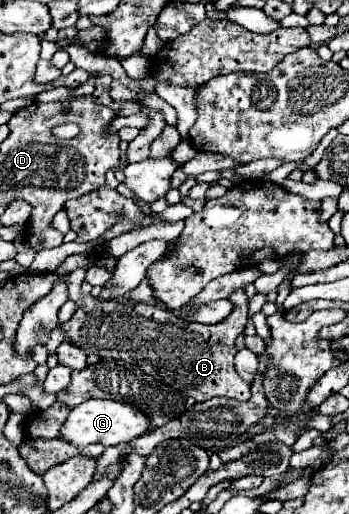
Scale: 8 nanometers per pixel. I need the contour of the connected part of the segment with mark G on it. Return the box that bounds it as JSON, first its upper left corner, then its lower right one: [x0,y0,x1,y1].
[59,400,149,448]

